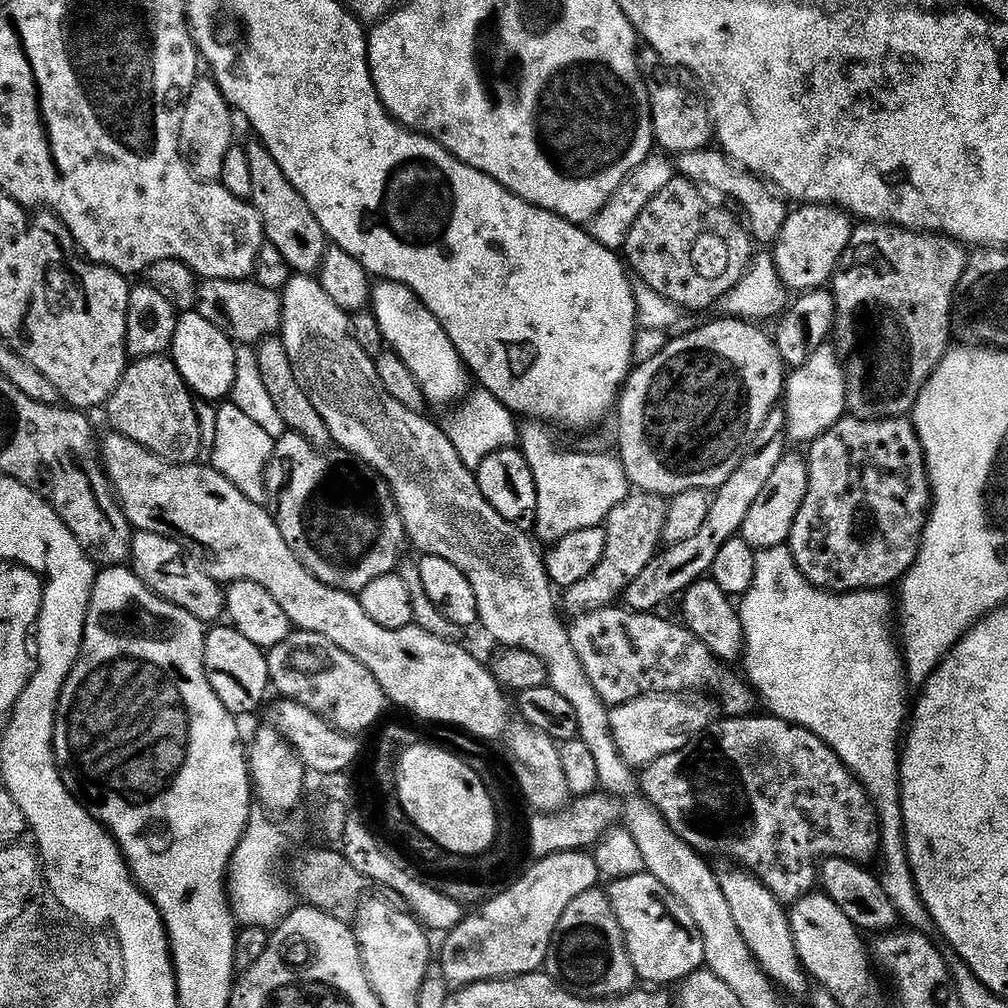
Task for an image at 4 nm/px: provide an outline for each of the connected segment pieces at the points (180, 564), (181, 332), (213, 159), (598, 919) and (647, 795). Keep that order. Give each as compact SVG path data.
M137 531L132 537L131 545L132 558L130 566L136 577L147 586L150 591L164 601L170 602L172 605L178 606L180 609L186 610L187 613L193 614L205 624L217 623L218 616L223 615L225 609L225 593L223 587L216 581L210 578L200 564L183 549L178 543L151 533Z
M196 310L185 311L177 319L170 358L178 366L178 374L182 374L193 397L222 402L231 395L236 376L235 343Z
M212 78L197 79L184 106L184 125L180 131L180 152L197 180L219 181L223 162L228 151L234 147L232 140L232 116L227 99L221 94L219 86Z
M599 887L591 888L586 894L578 894L578 898L574 898L574 902L570 902L570 906L566 906L566 914L562 914L562 922L558 922L558 930L554 930L554 938L550 942L546 972L560 987L567 990L567 992L573 992L575 996L583 996L585 1000L613 1000L616 996L624 996L627 992L633 991L637 987L638 977L624 941L624 931L614 914L612 903L608 901L607 891L601 890Z
M753 714L751 716L733 716L713 723L702 736L696 737L692 743L674 754L666 754L666 758L658 758L658 762L643 769L638 780L638 788L645 800L660 812L664 821L671 826L674 834L682 838L696 852L705 858L725 856L733 865L751 873L769 888L774 898L784 906L797 904L803 896L809 896L818 884L818 865L830 859L846 859L855 862L868 862L877 859L880 850L880 817L876 815L876 807L868 797L868 791L860 785L854 773L844 765L842 758L822 738L812 732L811 727L800 728L799 723L787 724L771 714Z

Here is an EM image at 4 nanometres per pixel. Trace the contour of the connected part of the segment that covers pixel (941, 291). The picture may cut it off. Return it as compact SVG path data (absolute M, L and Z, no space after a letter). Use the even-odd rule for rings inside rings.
M875 222L861 223L853 231L852 247L842 261L842 270L830 281L836 302L835 347L852 348L848 360L846 356L848 396L860 396L864 392L864 400L872 400L872 412L892 412L897 418L911 413L920 391L928 385L932 371L950 347L954 336L952 303L969 259L965 245L943 234L913 232L910 228Z

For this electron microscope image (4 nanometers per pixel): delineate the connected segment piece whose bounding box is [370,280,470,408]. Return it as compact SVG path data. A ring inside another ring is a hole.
M392 280L377 283L371 289L370 310L378 318L385 345L406 364L429 405L437 404L440 408L447 404L456 406L469 395L470 373L454 342L447 339L442 342L434 314L416 297L415 292L411 292L405 284L396 284Z

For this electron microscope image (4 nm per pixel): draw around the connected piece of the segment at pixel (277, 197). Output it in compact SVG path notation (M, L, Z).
M263 142L255 143L248 144L246 148L253 186L250 203L262 218L264 239L282 254L282 258L289 264L293 273L319 273L330 245L329 238L322 230L318 218L314 218L314 210L306 206L306 198L302 198L302 194L294 190L290 178L282 174L282 166L274 162L274 154L270 154L270 150Z

